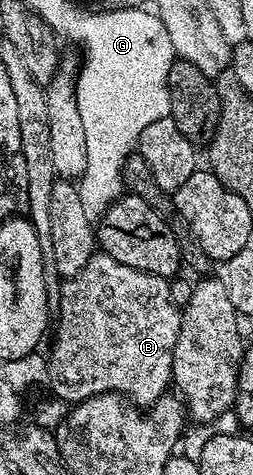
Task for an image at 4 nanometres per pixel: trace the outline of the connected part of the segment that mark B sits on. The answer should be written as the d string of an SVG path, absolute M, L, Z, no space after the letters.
M95 254L89 259L89 265L78 276L70 276L64 281L61 288L61 301L55 304L55 328L57 333L53 336L53 349L47 352L47 380L53 383L52 395L56 399L72 406L80 404L82 400L89 400L92 396L101 396L104 392L116 392L138 406L151 406L161 396L166 395L165 388L173 379L173 355L175 354L175 342L179 338L179 326L181 325L181 308L172 298L170 281L164 276L147 274L143 270L135 270L131 266L123 266L123 262L115 262L115 258L104 254Z

